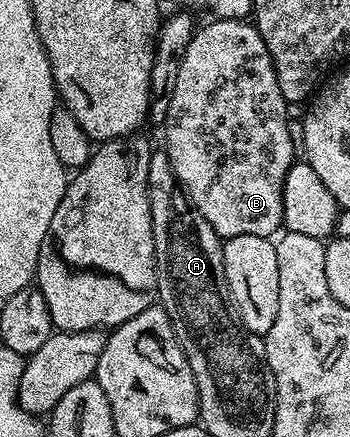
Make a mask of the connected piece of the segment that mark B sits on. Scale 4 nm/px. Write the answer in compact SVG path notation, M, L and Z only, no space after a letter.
M216 18L211 21L206 23L201 30L199 27L193 33L190 44L186 48L186 56L182 56L182 69L178 71L178 81L174 83L174 96L170 96L170 104L166 108L166 116L162 123L164 142L168 145L166 153L174 168L174 176L180 189L184 191L185 196L192 203L192 207L204 217L206 224L210 224L210 228L214 228L214 232L221 240L227 240L234 236L272 238L284 224L284 205L282 204L284 181L288 175L288 169L292 167L298 154L297 147L296 150L292 147L292 130L288 127L290 106L284 101L282 88L278 88L278 76L274 72L272 57L266 48L266 40L262 40L258 28L251 21L239 18Z

